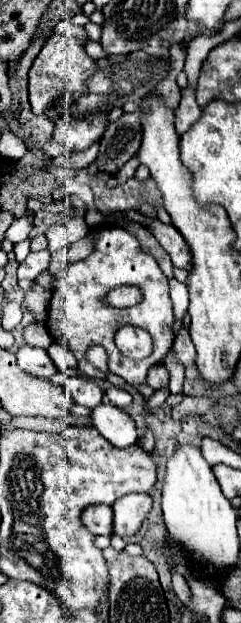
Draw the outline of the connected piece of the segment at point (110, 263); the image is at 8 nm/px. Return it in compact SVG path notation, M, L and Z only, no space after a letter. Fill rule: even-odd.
M104 226L94 238L94 252L88 258L70 264L64 274L60 274L60 270L54 268L54 258L52 258L50 270L56 272L56 284L52 290L52 300L48 306L48 320L46 320L46 328L52 334L52 338L64 342L74 352L74 356L78 360L78 368L90 378L98 378L98 380L106 378L104 372L100 372L86 360L86 348L102 346L108 354L110 372L122 376L132 386L146 384L146 372L154 364L162 362L172 346L174 312L172 312L172 302L170 302L170 294L168 294L170 292L168 278L162 274L158 262L150 254L144 254L140 250L138 238L132 236L124 228ZM122 284L138 286L146 294L146 302L140 302L130 308L108 306L104 302L106 294L112 288L118 288ZM126 324L144 328L152 336L154 352L148 358L130 360L130 358L122 356L122 352L116 348L114 334L118 332L118 328L122 328Z

